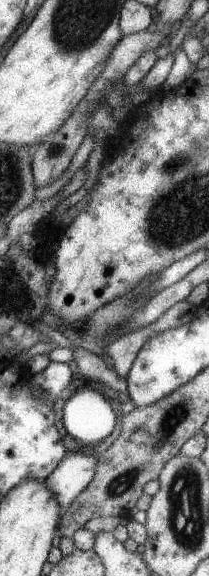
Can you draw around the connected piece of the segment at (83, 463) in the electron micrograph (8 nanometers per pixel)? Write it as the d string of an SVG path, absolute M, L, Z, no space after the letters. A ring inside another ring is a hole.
M76 449L66 452L59 464L51 470L45 479L45 486L51 490L53 500L61 510L75 500L75 496L89 484L95 474L95 462L98 457L90 455L88 450Z

